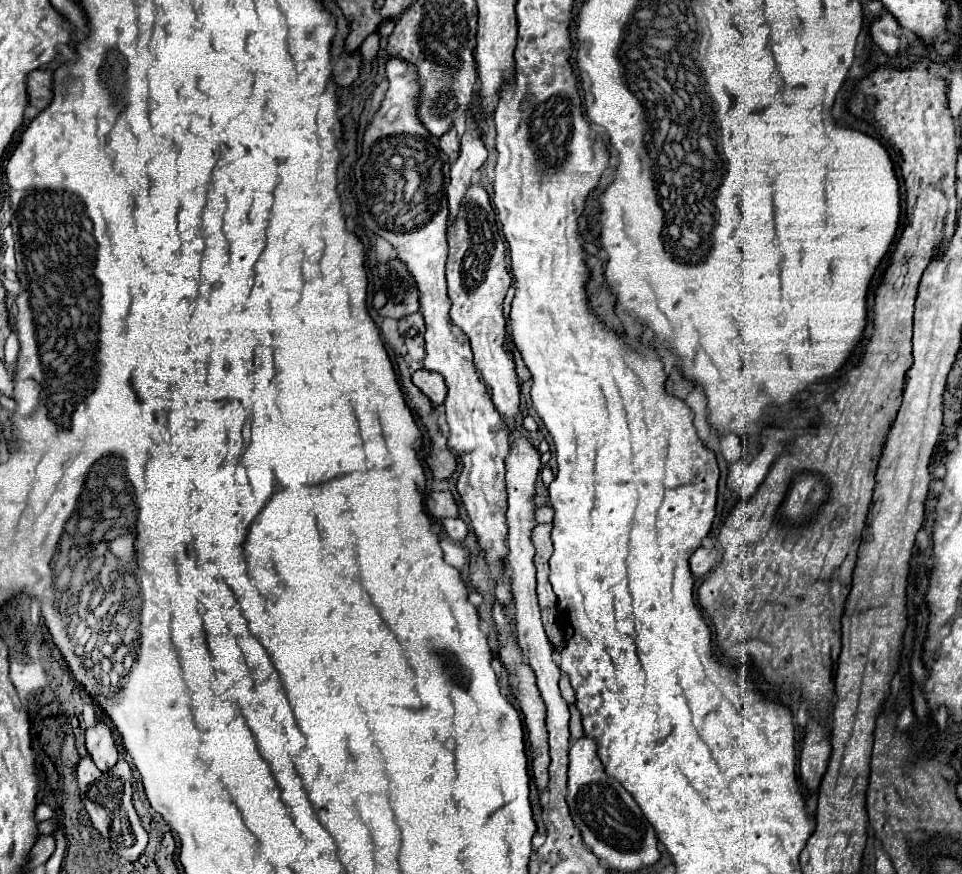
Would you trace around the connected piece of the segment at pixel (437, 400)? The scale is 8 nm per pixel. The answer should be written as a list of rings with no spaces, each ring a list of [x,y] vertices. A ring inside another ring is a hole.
[[[416,370],[412,374],[412,382],[432,400],[434,406],[442,404],[446,398],[446,384],[442,374],[430,372],[430,370]]]

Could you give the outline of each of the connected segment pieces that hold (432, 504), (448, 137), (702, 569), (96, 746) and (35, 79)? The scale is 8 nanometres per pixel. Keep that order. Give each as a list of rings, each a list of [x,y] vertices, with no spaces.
[[[442,490],[442,492],[432,492],[426,508],[430,512],[430,516],[434,516],[436,520],[442,518],[456,518],[458,516],[458,506],[454,502],[454,496],[450,490]]]
[[[456,128],[448,130],[448,132],[440,138],[440,148],[448,154],[450,162],[454,162],[454,160],[458,158],[458,154],[460,154],[460,138],[456,136]]]
[[[698,548],[694,554],[692,554],[692,558],[690,558],[690,568],[692,568],[692,574],[694,574],[694,578],[702,578],[702,576],[706,576],[712,568],[714,568],[714,564],[716,564],[716,556],[718,556],[718,552],[714,550],[714,548]]]
[[[98,720],[98,724],[86,732],[86,750],[102,772],[110,772],[116,766],[118,750],[114,734],[104,720]]]
[[[48,70],[30,72],[26,80],[26,88],[28,88],[30,106],[44,110],[52,100],[52,72]]]

